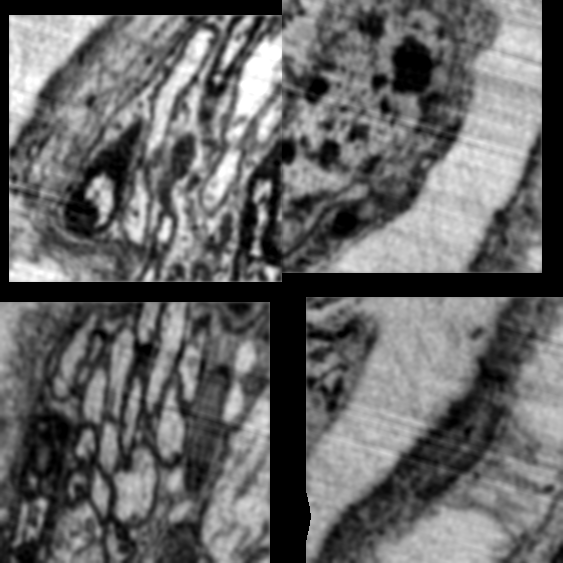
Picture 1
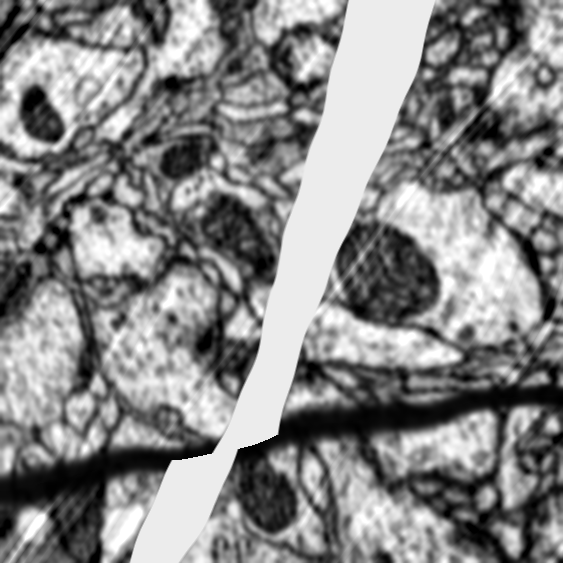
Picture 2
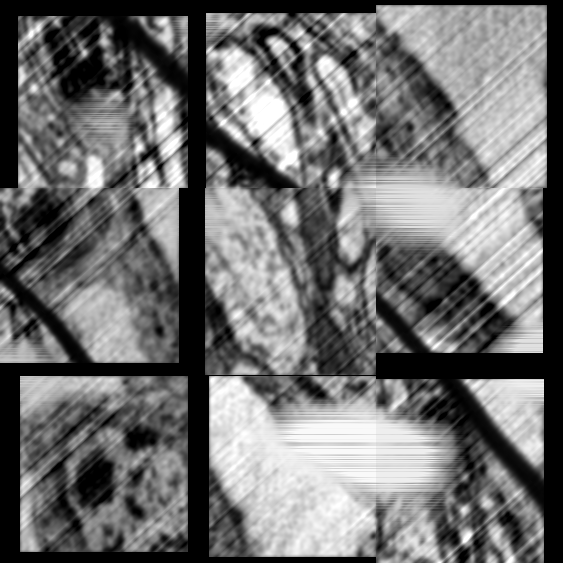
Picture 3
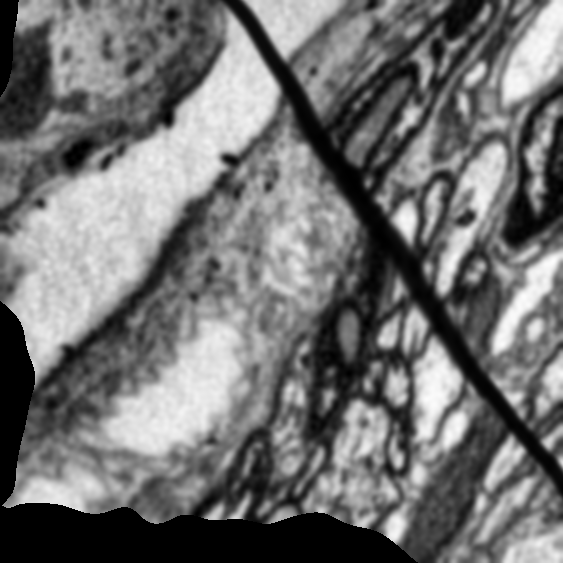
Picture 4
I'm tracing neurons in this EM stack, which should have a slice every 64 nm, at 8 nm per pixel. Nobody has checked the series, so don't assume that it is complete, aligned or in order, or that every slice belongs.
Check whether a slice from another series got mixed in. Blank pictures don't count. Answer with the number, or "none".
2

